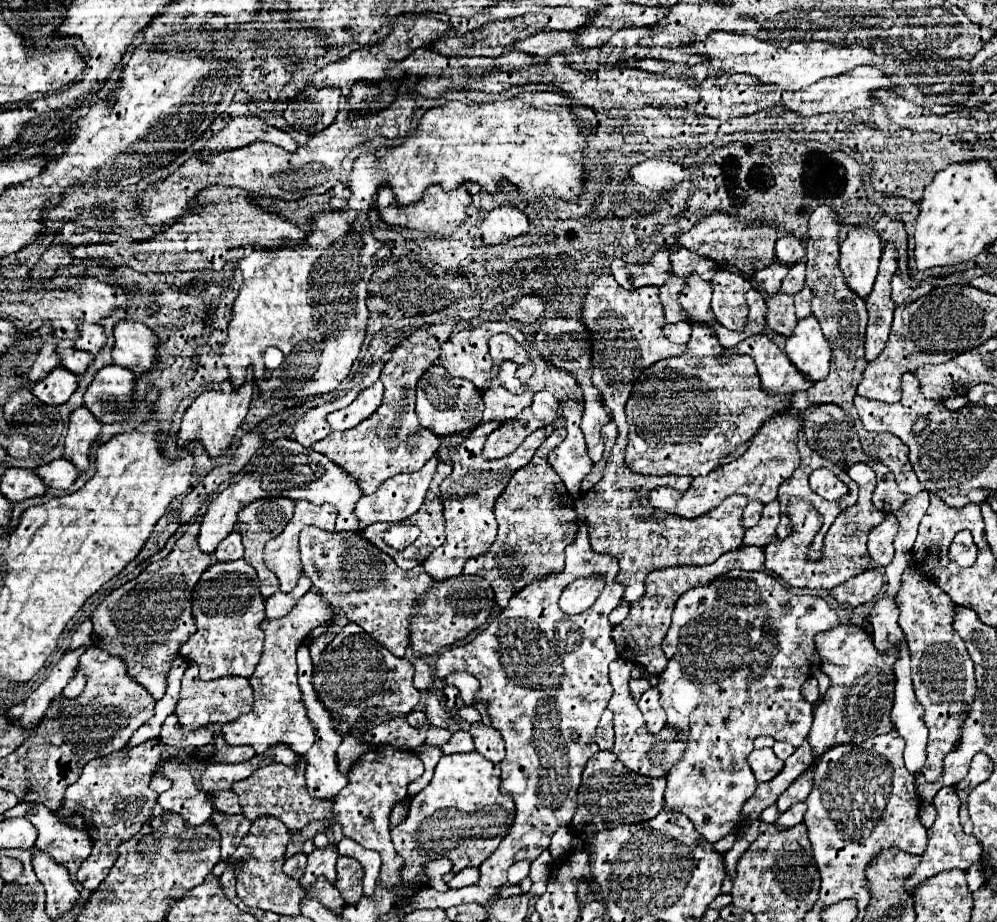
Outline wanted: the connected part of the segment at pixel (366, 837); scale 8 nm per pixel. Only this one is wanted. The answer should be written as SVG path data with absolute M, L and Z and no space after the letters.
M377 746L375 750L367 750L349 770L349 784L335 796L333 814L343 826L343 834L359 842L363 848L377 850L381 854L381 874L379 882L385 886L397 886L399 870L403 860L395 854L391 842L389 828L389 812L391 808L407 796L407 786L423 774L423 762L411 750L397 750L391 746Z

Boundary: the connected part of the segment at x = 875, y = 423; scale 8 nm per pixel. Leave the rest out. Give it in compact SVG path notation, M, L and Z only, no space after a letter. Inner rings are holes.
M911 372L903 374L903 378L901 378L901 400L899 402L895 402L895 404L883 404L883 402L875 402L875 400L867 400L863 396L857 396L855 398L855 408L859 412L859 418L861 418L865 430L873 430L873 432L887 430L891 434L897 434L909 446L911 466L913 466L919 482L923 484L923 438L919 438L913 432L913 424L917 422L917 418L925 418L927 426L939 426L939 422L947 422L947 418L951 418L953 410L945 408L943 402L925 400L921 396L921 392L919 392L919 382L917 382L917 378Z

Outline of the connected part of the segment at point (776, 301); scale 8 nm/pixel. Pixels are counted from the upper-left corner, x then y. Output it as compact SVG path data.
M763 292L763 298L767 302L767 326L783 336L791 336L793 328L797 326L793 298L783 292L775 294Z

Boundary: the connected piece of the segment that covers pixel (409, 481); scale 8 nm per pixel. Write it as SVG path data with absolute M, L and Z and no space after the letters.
M431 458L431 460L425 462L425 466L421 470L411 472L411 474L397 474L397 476L389 478L387 482L383 482L377 488L377 492L373 492L369 496L361 496L357 506L355 506L355 516L359 518L361 528L365 528L369 524L375 524L375 522L399 522L399 520L409 518L411 514L415 514L423 506L425 492L431 484L431 478L433 478L433 472L435 472L437 464L439 464L439 460Z

